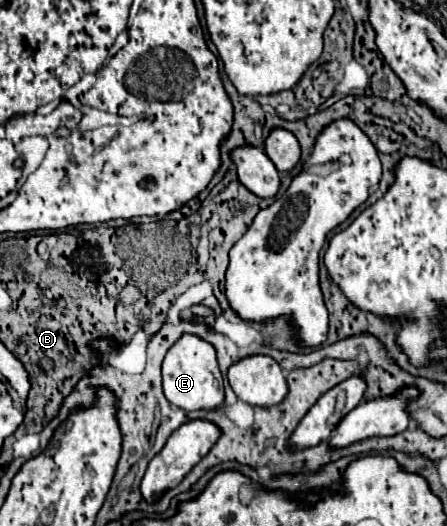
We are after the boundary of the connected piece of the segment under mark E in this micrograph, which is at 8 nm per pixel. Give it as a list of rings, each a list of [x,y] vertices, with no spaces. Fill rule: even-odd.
[[[184,335],[168,353],[162,365],[162,377],[164,377],[164,395],[166,399],[184,409],[184,411],[212,411],[218,409],[224,401],[224,385],[222,385],[222,373],[218,369],[216,351],[210,343],[196,335]]]

